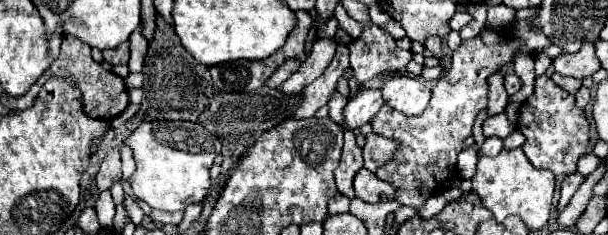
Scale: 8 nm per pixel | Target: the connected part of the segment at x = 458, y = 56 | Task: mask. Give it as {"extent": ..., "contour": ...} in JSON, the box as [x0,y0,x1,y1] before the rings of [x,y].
{"extent":[369,19,551,209],"contour":[[[515,19],[501,35],[505,41],[495,45],[485,45],[479,35],[463,41],[459,49],[453,51],[451,67],[443,73],[443,77],[439,77],[437,85],[433,87],[431,101],[421,115],[407,117],[385,103],[369,121],[373,133],[399,143],[391,161],[379,167],[375,175],[395,187],[393,199],[401,205],[419,209],[431,195],[445,189],[449,179],[457,177],[457,158],[463,151],[463,141],[473,133],[475,117],[487,107],[487,79],[509,65],[517,51],[535,55],[537,51],[551,45],[551,39],[547,39],[543,31],[531,23],[531,19]]]}

